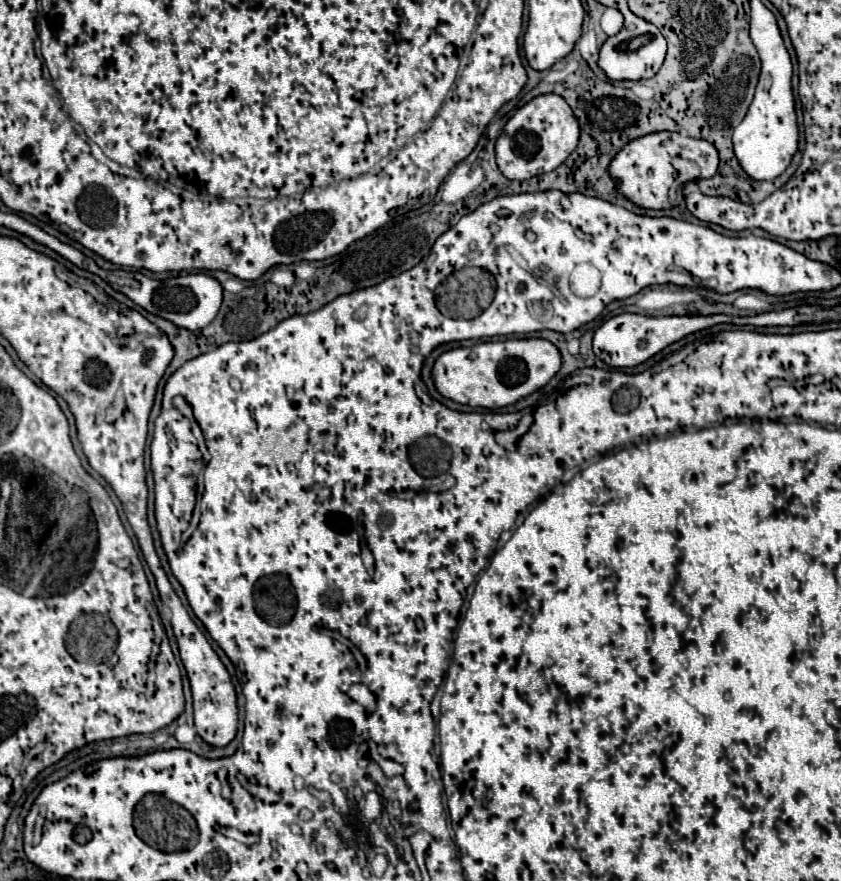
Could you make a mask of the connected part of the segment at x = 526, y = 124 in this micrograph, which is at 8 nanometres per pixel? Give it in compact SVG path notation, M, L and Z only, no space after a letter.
M542 94L524 104L504 126L496 140L496 164L510 180L528 180L558 168L578 146L580 128L566 100L558 94Z

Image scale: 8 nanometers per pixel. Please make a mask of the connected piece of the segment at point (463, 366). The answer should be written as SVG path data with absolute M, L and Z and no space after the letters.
M514 338L448 350L436 360L432 376L438 392L458 404L504 408L546 386L560 366L562 356L552 342L542 338Z

